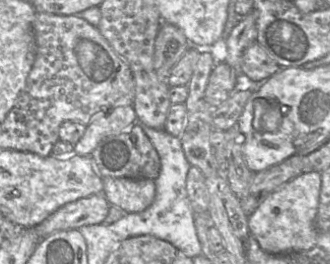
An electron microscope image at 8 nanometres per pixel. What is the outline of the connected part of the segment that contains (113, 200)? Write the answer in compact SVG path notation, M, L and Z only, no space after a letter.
M106 177L102 194L110 206L117 206L127 213L142 212L155 198L155 180Z

